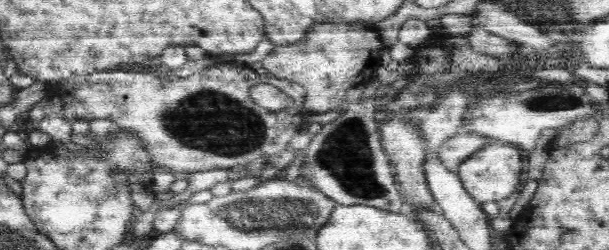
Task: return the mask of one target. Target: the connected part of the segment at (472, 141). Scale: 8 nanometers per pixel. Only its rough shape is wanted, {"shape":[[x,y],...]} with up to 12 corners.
{"shape":[[460,133],[435,149],[442,166],[457,171],[478,148],[496,140]]}

